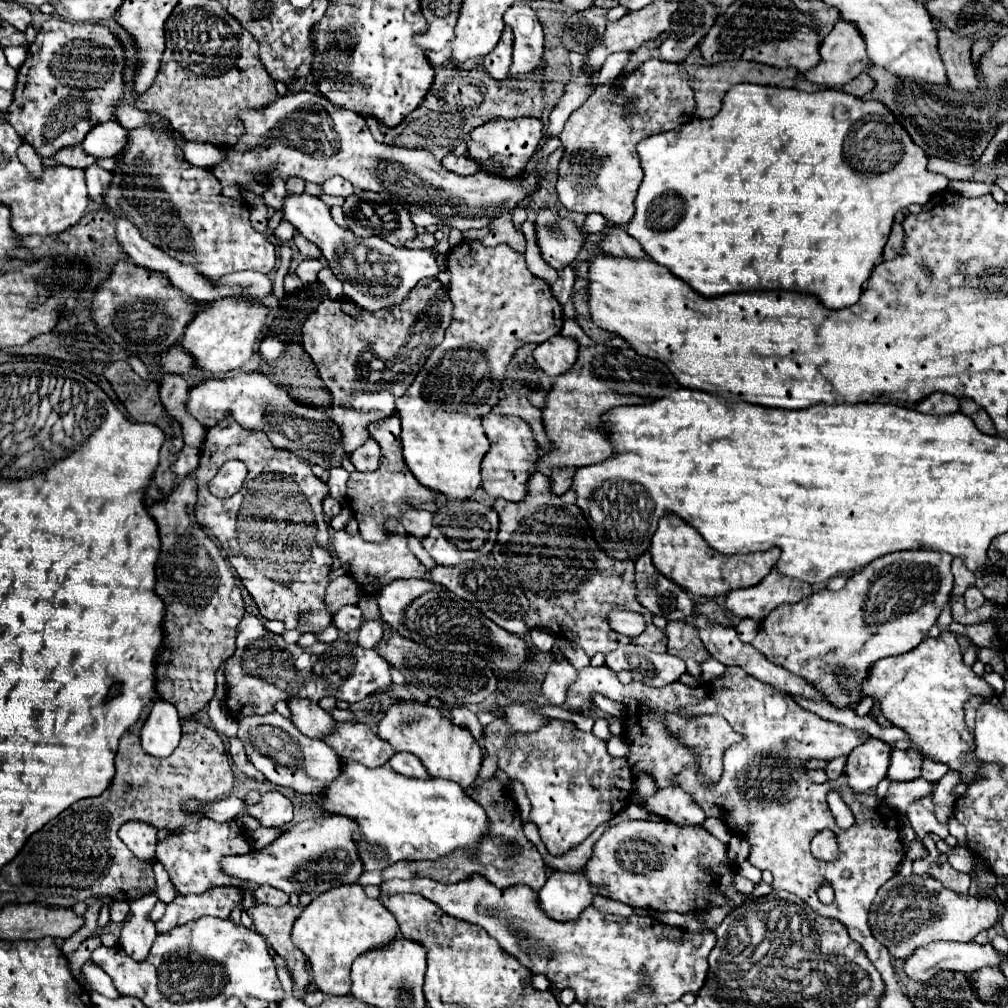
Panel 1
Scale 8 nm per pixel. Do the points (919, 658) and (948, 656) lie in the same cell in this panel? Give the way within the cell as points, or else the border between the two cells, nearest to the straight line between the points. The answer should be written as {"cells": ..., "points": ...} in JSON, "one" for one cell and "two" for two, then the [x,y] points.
{"cells":"one","points":[[929,653]]}

